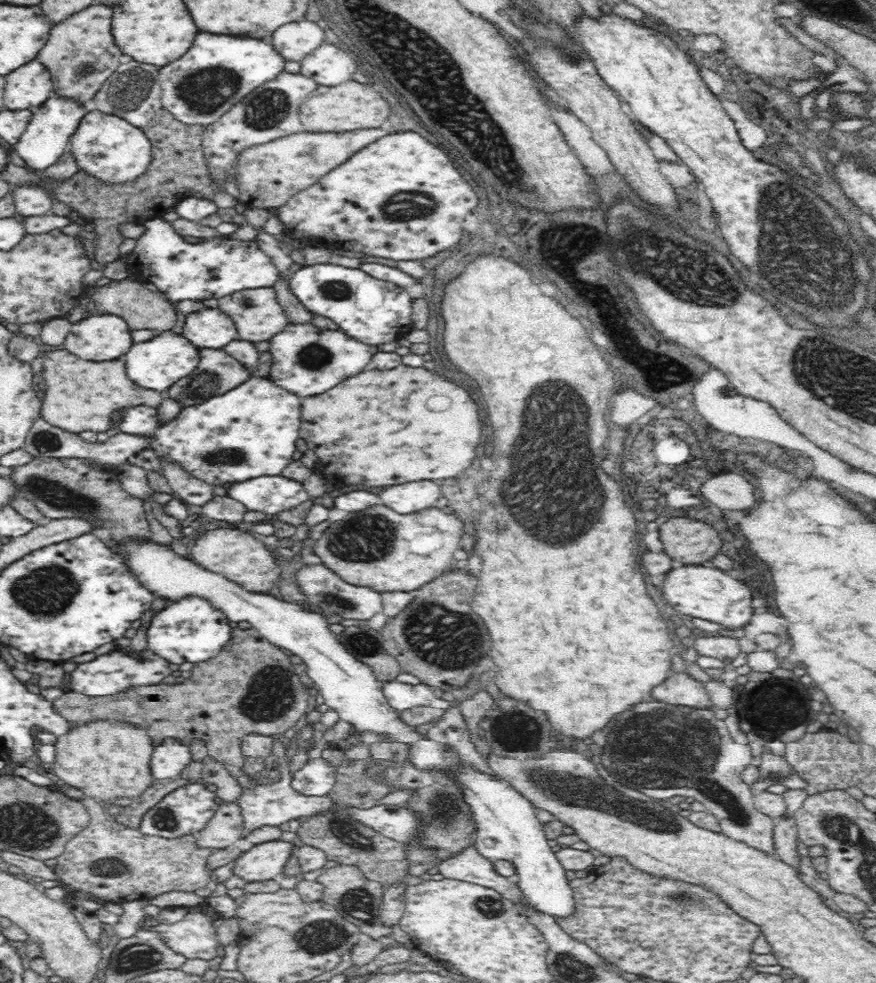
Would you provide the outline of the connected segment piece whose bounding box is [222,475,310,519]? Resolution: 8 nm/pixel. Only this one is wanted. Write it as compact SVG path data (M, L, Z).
M282 475L259 476L246 480L244 484L231 484L222 492L234 500L240 500L248 510L264 512L268 519L310 498L300 481Z

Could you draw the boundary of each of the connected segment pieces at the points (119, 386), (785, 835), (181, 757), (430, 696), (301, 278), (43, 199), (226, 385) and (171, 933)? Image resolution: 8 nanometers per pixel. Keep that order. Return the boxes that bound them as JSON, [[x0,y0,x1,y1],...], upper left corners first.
[[42,350,162,432],[773,818,802,869],[150,737,193,778],[383,681,442,712],[289,264,412,344],[13,185,52,220],[168,348,250,408],[140,902,224,961]]

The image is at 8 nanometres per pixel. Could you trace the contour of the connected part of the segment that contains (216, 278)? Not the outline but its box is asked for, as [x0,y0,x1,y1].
[124,218,279,300]

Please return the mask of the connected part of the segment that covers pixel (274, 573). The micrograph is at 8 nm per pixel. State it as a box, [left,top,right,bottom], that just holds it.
[188,526,281,593]

